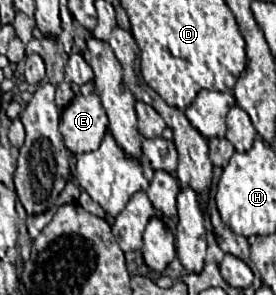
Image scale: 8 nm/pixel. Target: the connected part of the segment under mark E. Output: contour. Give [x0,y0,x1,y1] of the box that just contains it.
[59,93,107,155]

